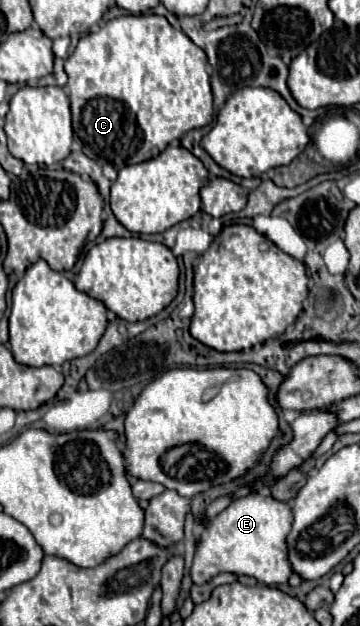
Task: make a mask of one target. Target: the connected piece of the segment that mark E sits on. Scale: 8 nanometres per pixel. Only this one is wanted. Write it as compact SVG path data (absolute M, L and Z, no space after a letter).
M255 493L229 503L225 511L215 515L197 539L191 565L193 585L203 585L217 573L229 571L251 575L265 585L281 585L289 579L289 563L285 563L285 535L291 527L289 505L275 501L267 493Z

